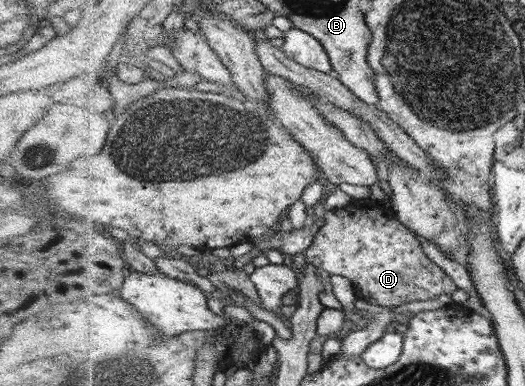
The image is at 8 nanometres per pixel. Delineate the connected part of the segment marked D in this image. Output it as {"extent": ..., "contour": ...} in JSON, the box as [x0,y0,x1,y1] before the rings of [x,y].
{"extent":[306,201,458,307],"contour":[[[353,201],[347,207],[327,212],[325,216],[328,220],[318,231],[313,246],[306,252],[307,261],[315,263],[331,275],[341,275],[349,279],[358,298],[375,305],[390,307],[435,299],[437,296],[446,296],[450,300],[458,290],[454,281],[441,267],[423,253],[419,240],[415,238],[412,230],[396,217],[392,207],[386,208],[385,201]]]}

